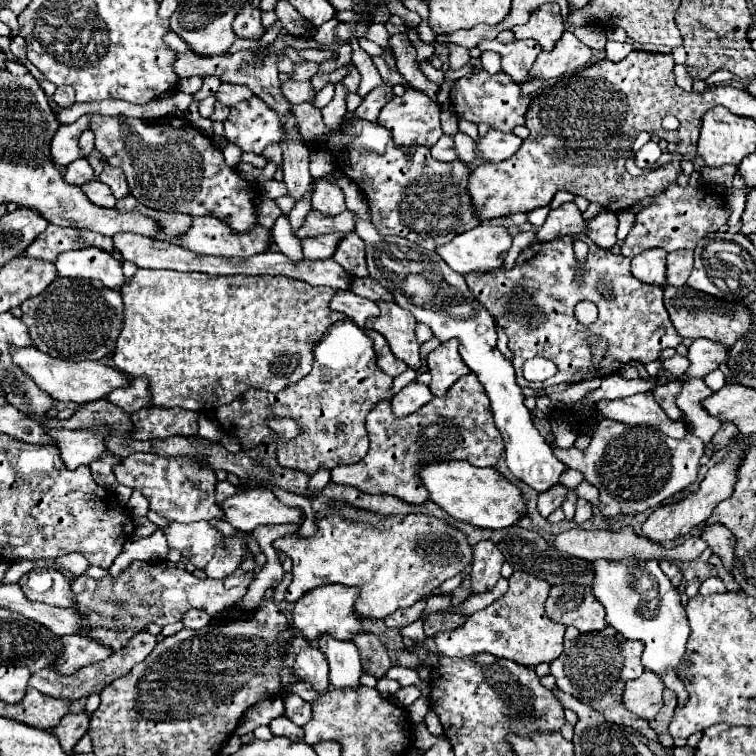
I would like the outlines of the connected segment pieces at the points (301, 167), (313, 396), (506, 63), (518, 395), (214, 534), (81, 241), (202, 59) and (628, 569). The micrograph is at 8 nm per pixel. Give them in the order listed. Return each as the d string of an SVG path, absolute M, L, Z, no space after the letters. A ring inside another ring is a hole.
M285 140L281 144L283 148L283 174L285 174L285 186L287 194L299 202L311 192L311 174L309 174L309 154L311 150L305 148L297 140Z
M345 318L331 324L325 336L315 344L313 358L309 376L297 384L289 384L289 388L283 388L277 394L249 390L231 404L215 410L221 428L231 428L231 434L239 436L245 450L257 448L265 442L265 438L271 438L277 442L279 464L307 474L315 474L321 466L331 470L339 464L359 462L369 448L365 430L367 412L375 408L379 400L393 398L393 378L377 368L373 340L363 332L363 328L357 328L353 320ZM269 416L289 416L291 420L297 420L297 424L301 424L301 436L297 436L297 440L289 440L289 444L281 444L281 440L269 432L269 424L265 424Z
M481 40L481 50L493 50L501 54L501 68L513 76L515 82L531 80L531 68L541 52L535 40L513 40L511 44L501 44L497 40Z
M337 172L335 176L337 184L345 192L347 208L357 216L355 232L365 240L369 276L375 278L383 288L389 288L389 292L393 292L393 300L401 308L409 310L417 318L417 322L427 324L433 330L435 338L439 338L441 342L447 342L451 338L459 340L459 354L463 362L471 368L471 372L477 374L491 400L495 426L505 440L505 462L511 474L537 492L549 490L553 484L559 482L559 474L565 470L565 464L561 464L561 460L553 456L553 448L543 440L543 436L531 422L531 412L523 404L525 394L515 382L515 370L497 348L493 316L473 298L465 284L465 278L459 272L453 272L437 252L427 252L407 238L379 236L369 220L369 206L365 204L363 192L359 192L357 184L353 184L353 180L349 180L341 172Z
M171 522L167 528L163 528L163 532L167 536L169 548L191 552L191 562L197 568L205 568L205 564L213 558L215 548L225 542L225 536L209 522Z
M49 224L45 234L39 236L27 250L25 256L33 256L33 258L43 258L43 260L57 260L59 254L67 252L67 250L79 250L85 246L97 246L101 250L111 252L113 250L113 242L109 236L101 236L97 232L89 232L89 230L77 230L77 228L63 228L63 226L55 226Z
M167 32L165 34L165 44L171 46L175 52L177 52L177 62L175 62L175 72L181 76L181 78L189 78L189 76L201 76L201 78L207 78L207 76L215 76L219 78L221 82L229 82L229 84L243 84L243 86L249 86L255 96L259 96L267 106L271 106L273 110L277 110L283 118L281 122L285 124L287 130L295 130L293 126L293 120L287 118L289 116L289 102L283 100L283 96L279 94L279 78L277 78L277 56L273 56L273 52L267 52L265 56L257 56L255 50L241 50L241 52L235 52L235 54L221 54L221 56L197 56L197 52L189 52L189 46L185 44L185 40L181 40L175 32Z
M595 560L593 570L593 594L607 610L607 624L621 632L625 638L639 638L645 644L645 650L641 654L643 666L659 676L663 674L663 670L673 670L677 674L681 670L687 670L689 660L685 656L685 642L691 628L687 622L685 608L681 606L681 596L659 568L659 562Z

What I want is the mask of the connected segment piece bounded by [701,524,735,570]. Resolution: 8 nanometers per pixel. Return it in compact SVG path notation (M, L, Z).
M713 524L701 532L701 538L709 544L713 554L717 554L723 560L725 568L729 570L733 562L733 546L735 546L733 534L723 524Z

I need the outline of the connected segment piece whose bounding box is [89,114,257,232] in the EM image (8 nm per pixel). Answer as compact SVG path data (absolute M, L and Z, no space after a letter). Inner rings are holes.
M89 116L91 124L89 128L95 134L95 148L105 156L107 164L119 166L129 184L129 192L145 206L155 210L167 210L167 212L185 212L191 216L217 216L219 220L227 222L233 232L247 232L251 230L255 220L255 190L249 182L245 182L233 168L229 168L223 160L221 150L213 144L209 136L205 136L199 128L195 128L187 118L175 118L167 116L163 120L145 122L141 118L127 118L127 122L119 122L115 116Z

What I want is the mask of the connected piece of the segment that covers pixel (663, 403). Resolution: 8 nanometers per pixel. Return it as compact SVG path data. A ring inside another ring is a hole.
M673 380L673 382L669 382L669 384L661 384L661 386L657 386L655 390L653 390L653 396L655 396L655 400L659 402L659 406L667 412L667 416L669 418L673 418L673 420L681 420L681 408L677 408L677 404L675 404L675 398L677 398L677 392L681 390L681 380Z

